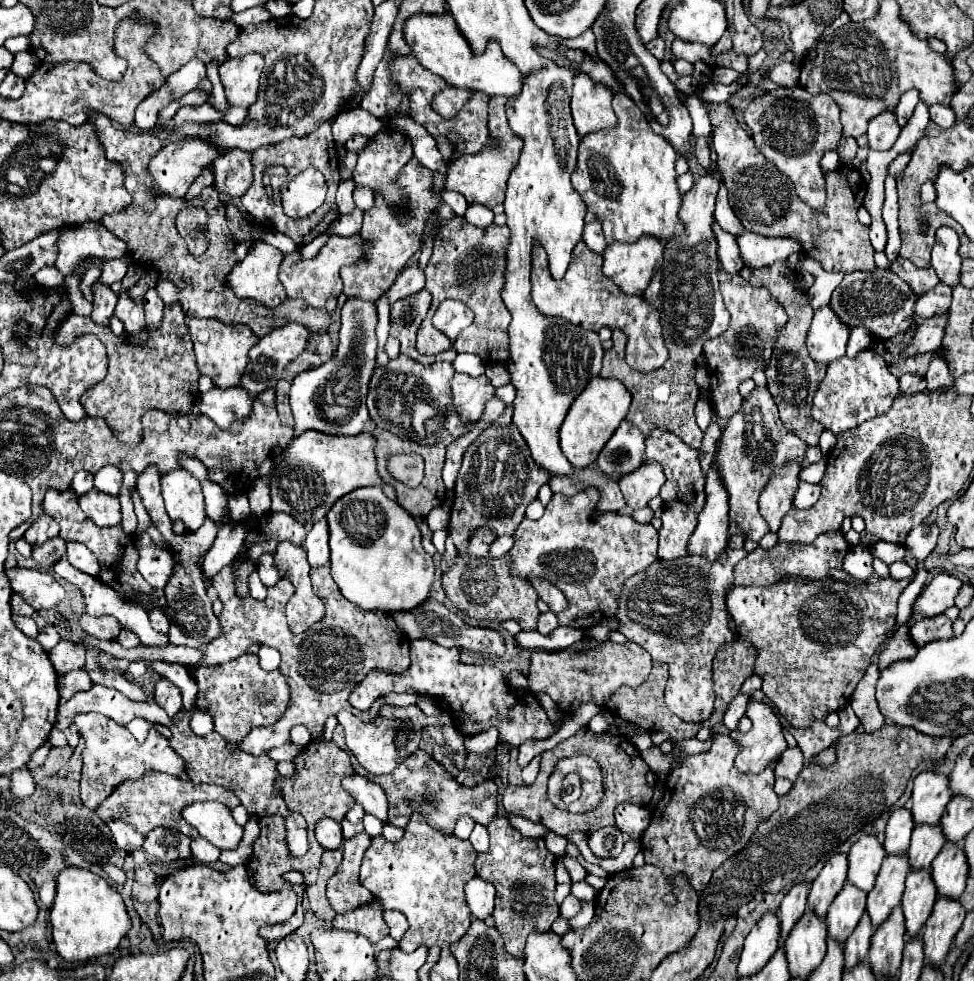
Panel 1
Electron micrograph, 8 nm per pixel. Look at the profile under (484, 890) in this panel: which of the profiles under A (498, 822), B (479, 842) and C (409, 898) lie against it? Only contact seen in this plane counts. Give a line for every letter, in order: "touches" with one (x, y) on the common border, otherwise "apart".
A: touches (495, 892)
B: apart
C: touches (465, 899)

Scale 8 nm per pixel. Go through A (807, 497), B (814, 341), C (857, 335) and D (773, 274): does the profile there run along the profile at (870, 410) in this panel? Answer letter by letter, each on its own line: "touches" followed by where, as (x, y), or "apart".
A: apart
B: touches (836, 358)
C: touches (856, 352)
D: touches (812, 400)

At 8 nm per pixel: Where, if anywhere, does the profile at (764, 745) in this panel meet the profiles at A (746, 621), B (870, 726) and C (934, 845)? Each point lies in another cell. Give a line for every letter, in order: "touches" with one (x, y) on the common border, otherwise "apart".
A: touches (774, 709)
B: apart
C: apart

